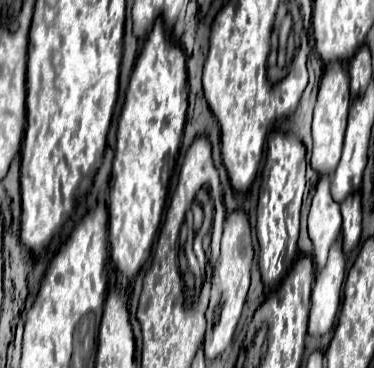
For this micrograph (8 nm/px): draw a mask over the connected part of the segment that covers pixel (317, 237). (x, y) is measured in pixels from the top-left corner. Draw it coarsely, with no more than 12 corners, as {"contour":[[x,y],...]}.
{"contour":[[321,176],[309,210],[317,272],[341,232],[331,178]]}

